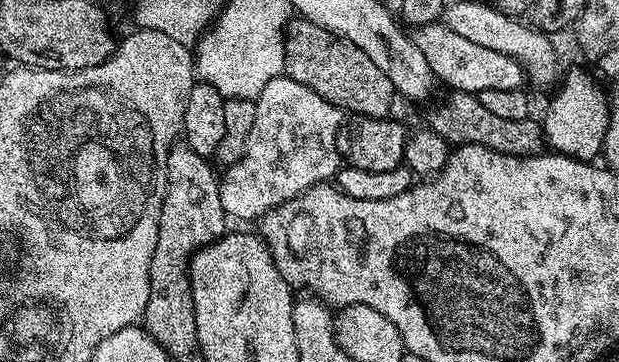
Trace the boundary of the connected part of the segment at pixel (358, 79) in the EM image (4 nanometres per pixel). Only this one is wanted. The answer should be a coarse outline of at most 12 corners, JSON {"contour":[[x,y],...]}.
{"contour":[[292,17],[286,77],[348,115],[397,102],[357,44]]}

